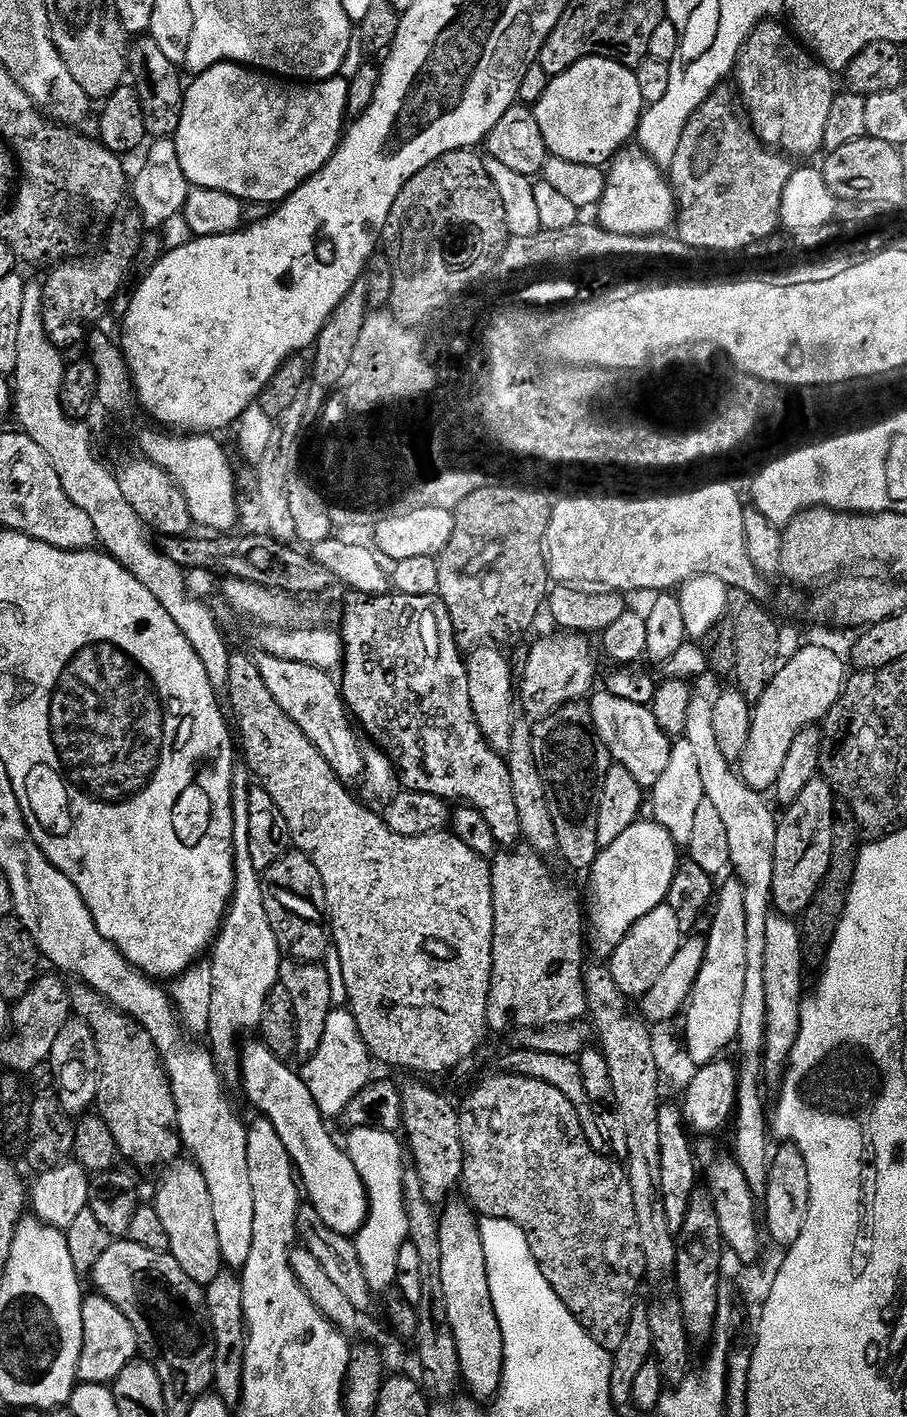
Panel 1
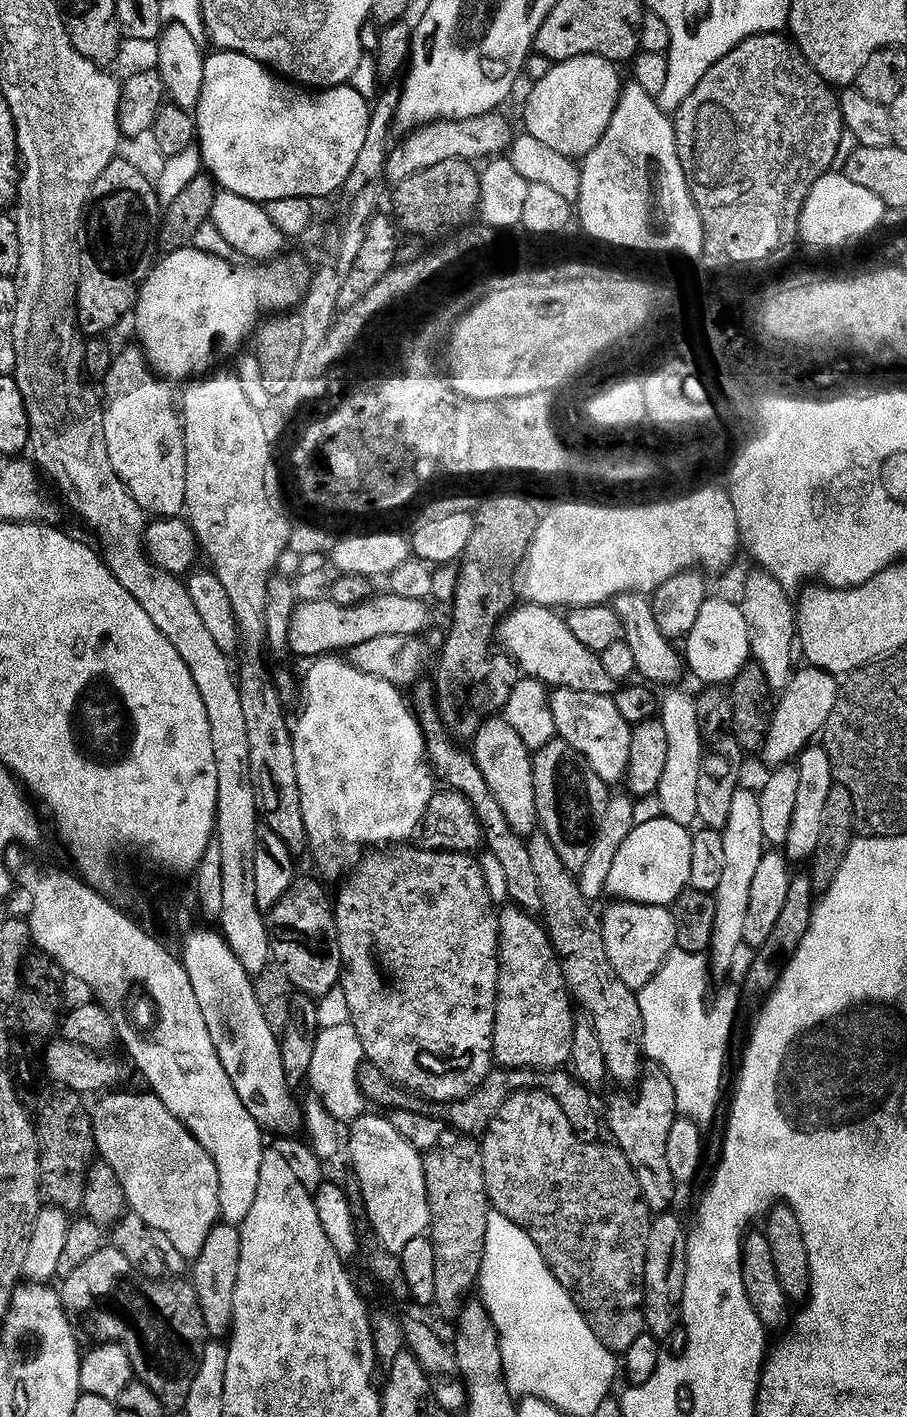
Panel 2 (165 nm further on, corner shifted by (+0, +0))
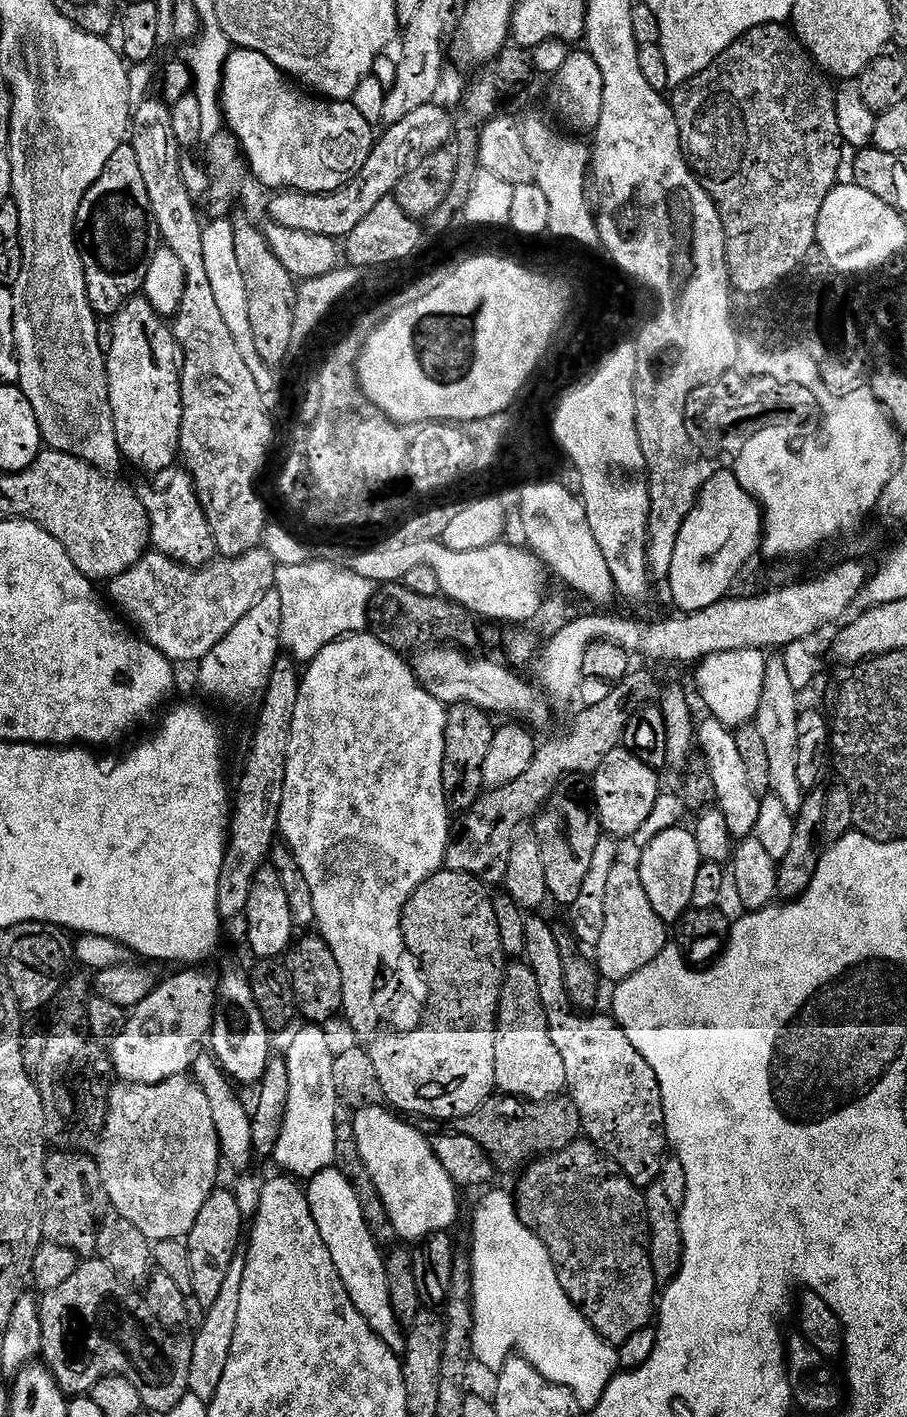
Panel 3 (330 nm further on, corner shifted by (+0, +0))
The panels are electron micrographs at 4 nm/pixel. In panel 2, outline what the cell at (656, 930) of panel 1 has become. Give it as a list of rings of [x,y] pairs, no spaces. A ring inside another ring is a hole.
[[[612,902],[602,912],[602,923],[610,966],[614,966],[614,974],[618,974],[618,978],[622,978],[622,982],[633,990],[645,988],[676,948],[676,923],[671,907],[663,904]]]

